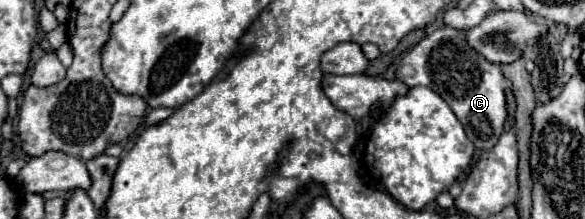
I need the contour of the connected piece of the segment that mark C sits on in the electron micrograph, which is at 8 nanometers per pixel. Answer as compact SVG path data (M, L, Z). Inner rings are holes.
M439 27L425 35L415 47L405 53L395 71L395 79L403 81L407 87L425 85L441 95L465 127L471 143L481 151L491 149L503 133L507 107L501 67L497 63L485 61L481 53L469 47L469 43L465 41L465 31Z

